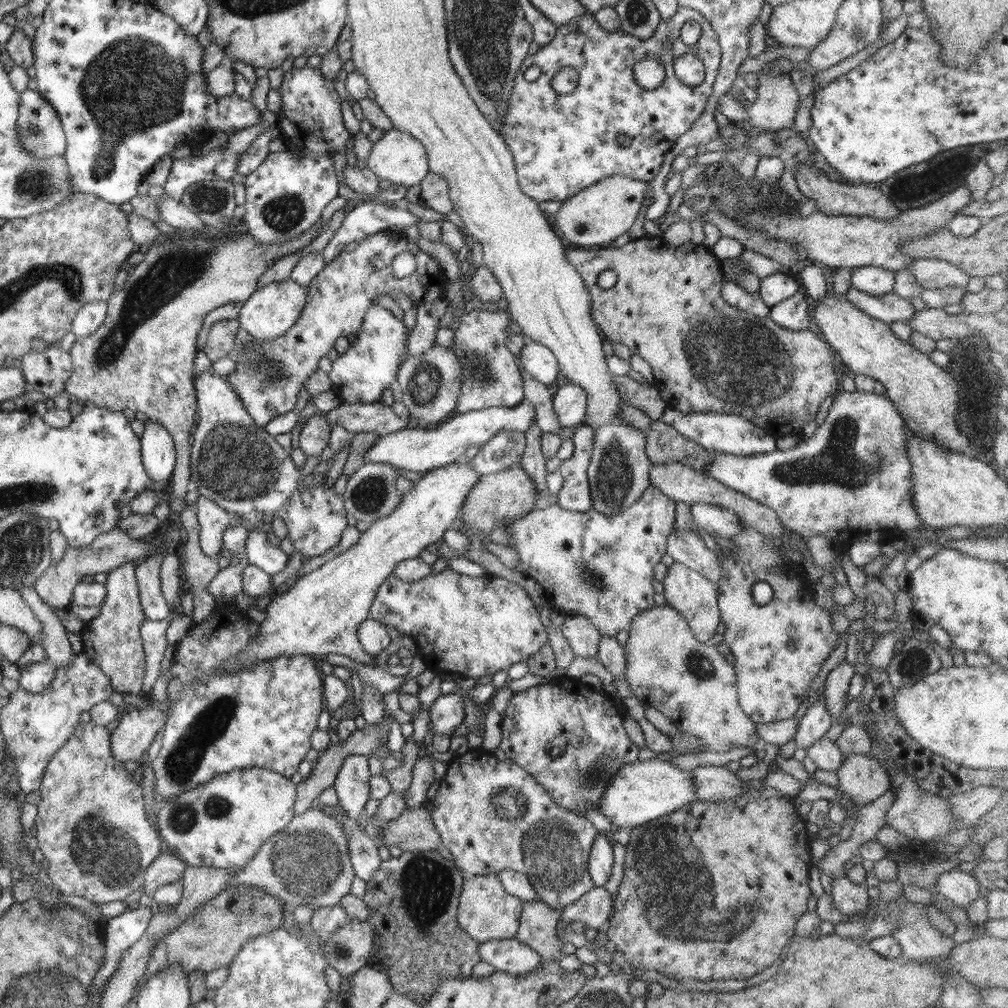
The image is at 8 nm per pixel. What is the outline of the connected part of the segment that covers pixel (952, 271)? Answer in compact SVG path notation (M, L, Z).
M936 258L913 259L913 263L906 266L906 269L910 269L918 284L927 289L940 289L946 286L966 288L969 280L969 276L960 268Z

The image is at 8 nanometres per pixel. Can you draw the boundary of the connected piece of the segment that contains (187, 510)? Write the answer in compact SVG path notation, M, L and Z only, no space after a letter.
M188 504L188 506L184 507L184 510L182 510L180 523L182 523L182 527L188 532L188 540L186 540L181 562L182 575L186 586L185 600L188 604L189 615L192 617L193 625L200 625L217 611L218 604L214 600L214 596L208 592L207 586L210 584L210 581L216 577L216 574L218 574L221 568L216 561L210 560L200 548L200 526L194 507L192 507L191 504Z

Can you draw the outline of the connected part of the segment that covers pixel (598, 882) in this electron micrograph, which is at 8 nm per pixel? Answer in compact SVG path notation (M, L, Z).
M598 834L589 852L586 870L595 887L602 887L611 876L613 865L619 860L619 850L614 842Z

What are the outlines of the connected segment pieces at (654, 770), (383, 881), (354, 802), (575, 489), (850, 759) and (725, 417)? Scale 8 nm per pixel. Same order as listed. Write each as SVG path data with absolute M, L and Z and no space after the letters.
M652 758L644 761L636 759L632 764L624 764L618 774L611 778L603 790L599 811L610 819L614 826L633 829L648 821L660 818L698 801L692 772L684 772L670 761Z
M414 851L382 861L375 875L367 882L363 901L369 915L367 921L373 928L373 945L368 966L388 974L396 993L410 998L416 1005L426 1004L438 984L444 980L472 978L472 969L480 961L479 943L466 934L457 923L457 912L462 892L464 874L454 864L434 851Z
M351 754L344 757L342 767L332 787L337 792L338 806L351 819L360 821L364 819L361 812L370 798L369 780L371 777L367 756Z
M582 424L573 434L573 455L561 462L558 470L564 485L558 493L557 506L572 512L587 512L593 508L587 468L591 459L593 428Z
M852 753L845 756L836 774L840 790L849 794L856 806L874 802L891 790L891 778L870 754Z
M666 407L661 416L663 423L673 426L682 436L693 440L711 452L720 452L736 456L752 456L774 452L777 449L776 439L763 428L752 424L743 416L732 413L691 412L683 413Z

